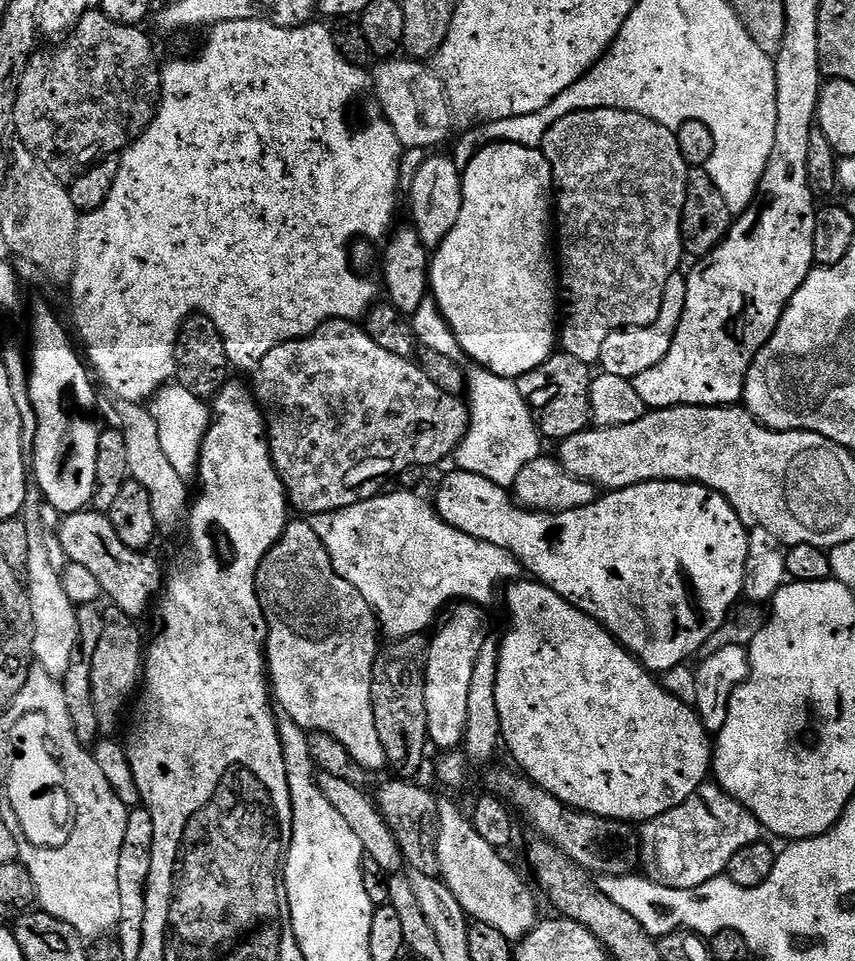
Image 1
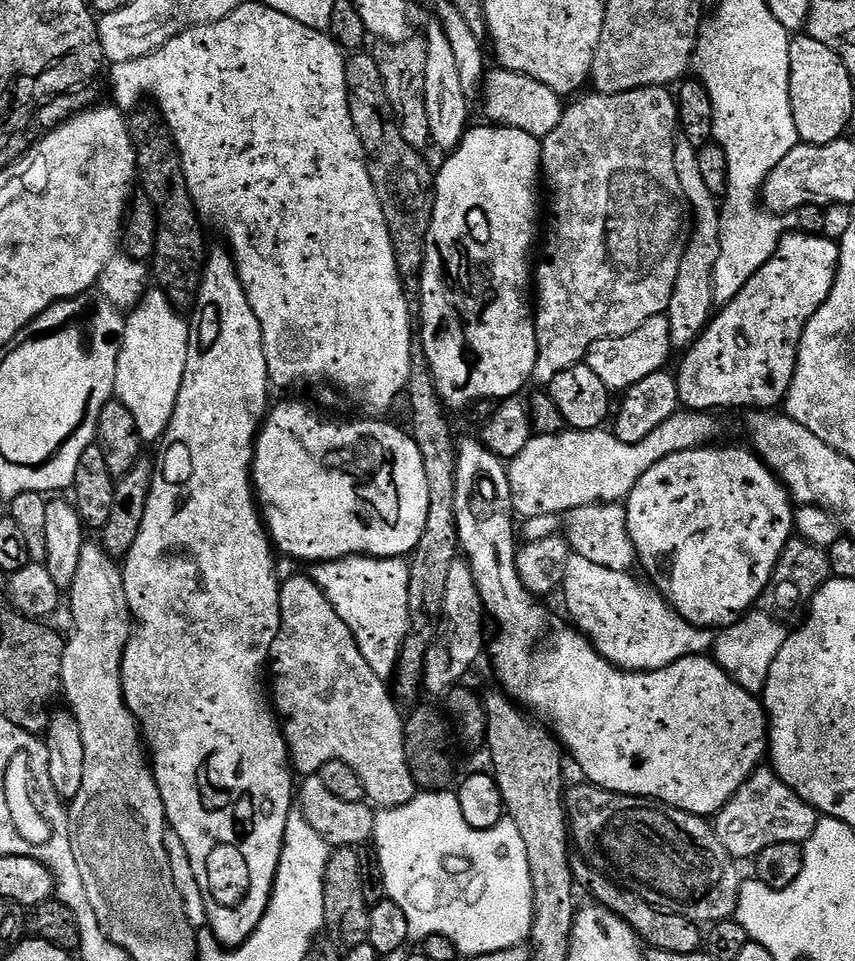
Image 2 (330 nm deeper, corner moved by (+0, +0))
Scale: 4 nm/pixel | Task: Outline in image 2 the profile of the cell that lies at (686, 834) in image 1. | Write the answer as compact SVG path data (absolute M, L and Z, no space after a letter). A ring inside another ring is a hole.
M761 766L751 772L748 780L726 802L726 806L722 806L722 810L716 813L714 827L722 846L737 861L743 862L751 861L759 852L766 850L766 846L778 846L778 842L803 845L804 841L817 835L816 819L818 819L816 809L811 808L802 798L798 798L798 794L794 794L794 790L786 786L786 782L777 778L771 767Z

